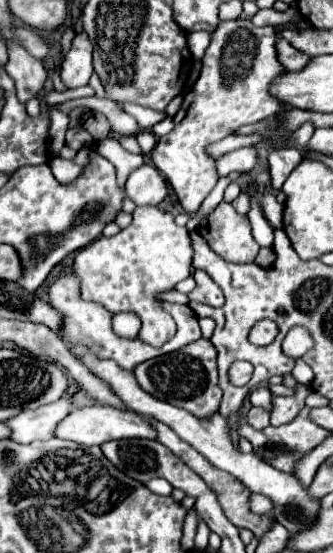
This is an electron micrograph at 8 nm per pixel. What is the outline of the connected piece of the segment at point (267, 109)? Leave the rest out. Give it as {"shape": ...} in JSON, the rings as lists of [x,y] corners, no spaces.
{"shape":[[[234,21],[232,29],[236,33],[222,33],[222,27],[212,33],[212,43],[202,57],[200,77],[184,95],[182,107],[174,117],[174,129],[160,137],[152,149],[154,167],[164,173],[188,215],[200,211],[202,201],[216,187],[220,177],[216,159],[206,153],[206,147],[238,131],[242,125],[270,119],[274,113],[286,109],[286,105],[270,97],[268,91],[270,81],[286,73],[274,49],[276,31],[272,27],[240,27],[238,21]]]}

